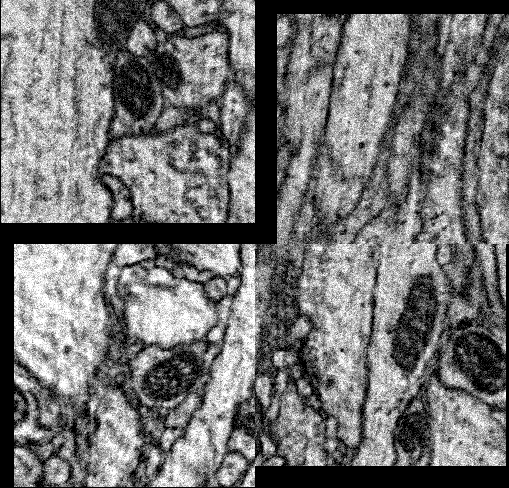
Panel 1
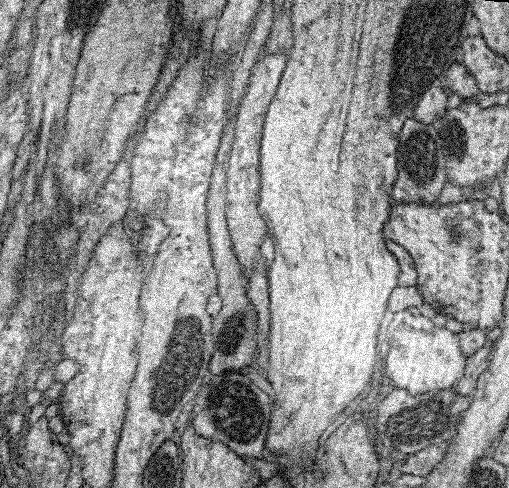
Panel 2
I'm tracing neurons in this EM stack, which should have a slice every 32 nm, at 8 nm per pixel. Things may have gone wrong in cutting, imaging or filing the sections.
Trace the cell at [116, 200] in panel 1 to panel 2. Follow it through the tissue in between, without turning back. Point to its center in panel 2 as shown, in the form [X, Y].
[408, 277]

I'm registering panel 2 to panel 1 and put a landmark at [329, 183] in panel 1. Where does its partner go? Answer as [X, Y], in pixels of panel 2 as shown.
[68, 170]

